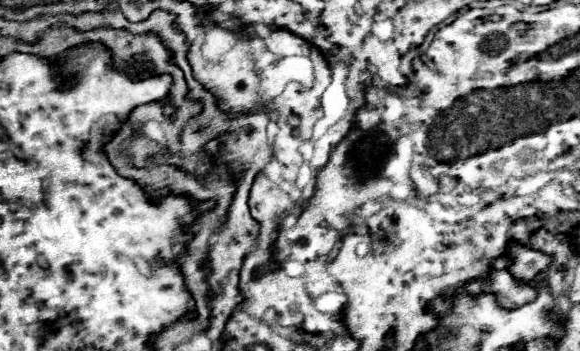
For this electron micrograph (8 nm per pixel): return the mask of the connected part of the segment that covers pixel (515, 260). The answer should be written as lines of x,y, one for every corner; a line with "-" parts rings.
508,243
506,253
498,259
490,261
492,269
508,269
514,279
522,283
540,283
536,275
548,271
554,257
548,253
542,253
538,249
532,249
524,243

